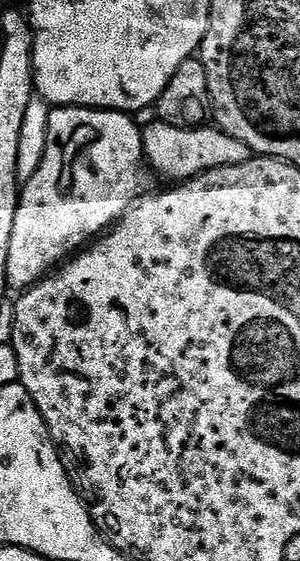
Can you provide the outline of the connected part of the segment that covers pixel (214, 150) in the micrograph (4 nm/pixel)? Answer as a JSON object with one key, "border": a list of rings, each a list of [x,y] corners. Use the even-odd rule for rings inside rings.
{"border":[[[157,120],[151,122],[150,127],[145,127],[142,130],[144,158],[149,165],[151,162],[164,177],[174,178],[170,180],[185,180],[216,168],[224,168],[232,164],[244,164],[252,156],[248,144],[228,136],[224,131],[217,128],[185,130]]]}

